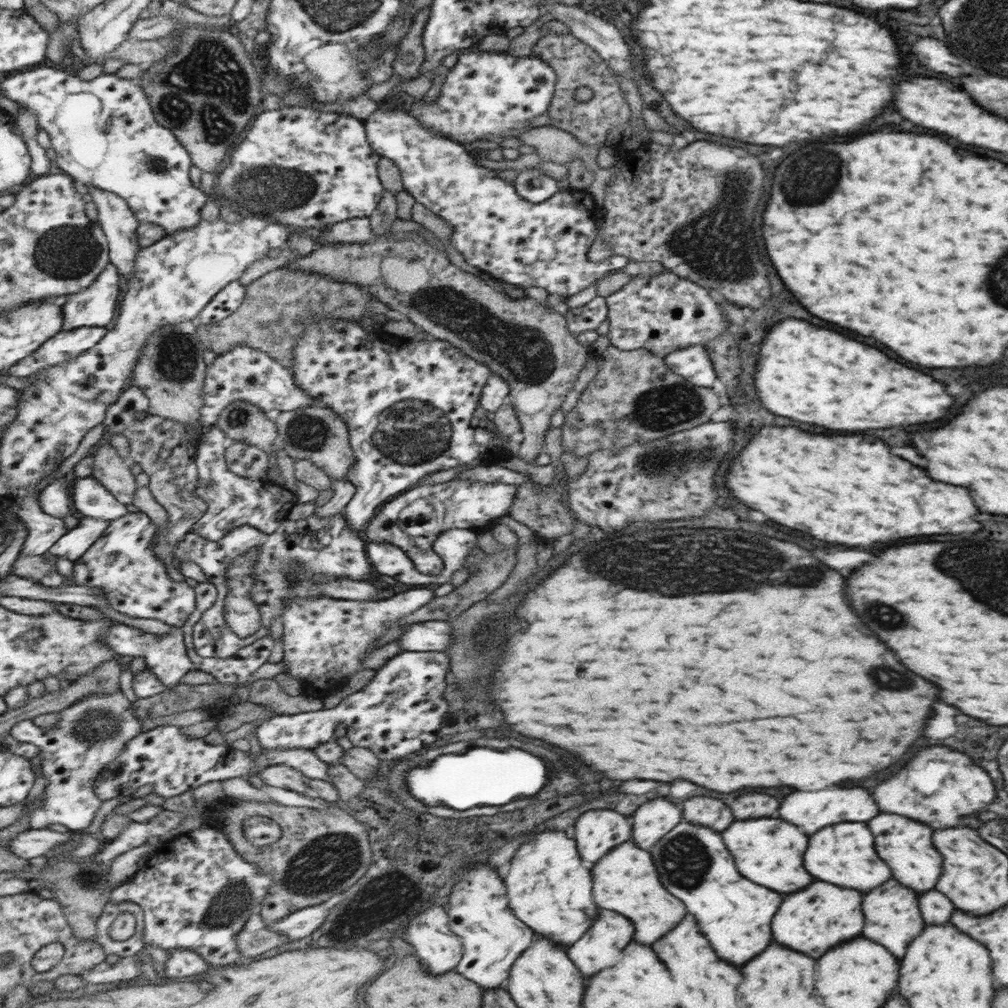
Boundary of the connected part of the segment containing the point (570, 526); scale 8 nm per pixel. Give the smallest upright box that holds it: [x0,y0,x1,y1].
[510,476,575,541]

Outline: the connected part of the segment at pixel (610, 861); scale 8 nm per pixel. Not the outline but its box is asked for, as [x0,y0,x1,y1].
[594,841,686,944]

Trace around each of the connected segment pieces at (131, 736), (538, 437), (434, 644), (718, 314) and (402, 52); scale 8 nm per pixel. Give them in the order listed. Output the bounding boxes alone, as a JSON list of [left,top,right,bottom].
[[12,689,144,832],[289,232,591,463],[398,622,452,652],[605,270,738,357],[392,5,430,82]]

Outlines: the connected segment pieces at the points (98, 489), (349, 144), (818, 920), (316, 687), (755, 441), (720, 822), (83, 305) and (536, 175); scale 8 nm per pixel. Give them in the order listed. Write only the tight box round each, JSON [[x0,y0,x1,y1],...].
[[73,478,130,521],[211,107,384,230],[774,882,864,958],[282,586,434,699],[726,428,982,548],[684,798,732,832],[65,262,124,332],[513,169,559,203]]

